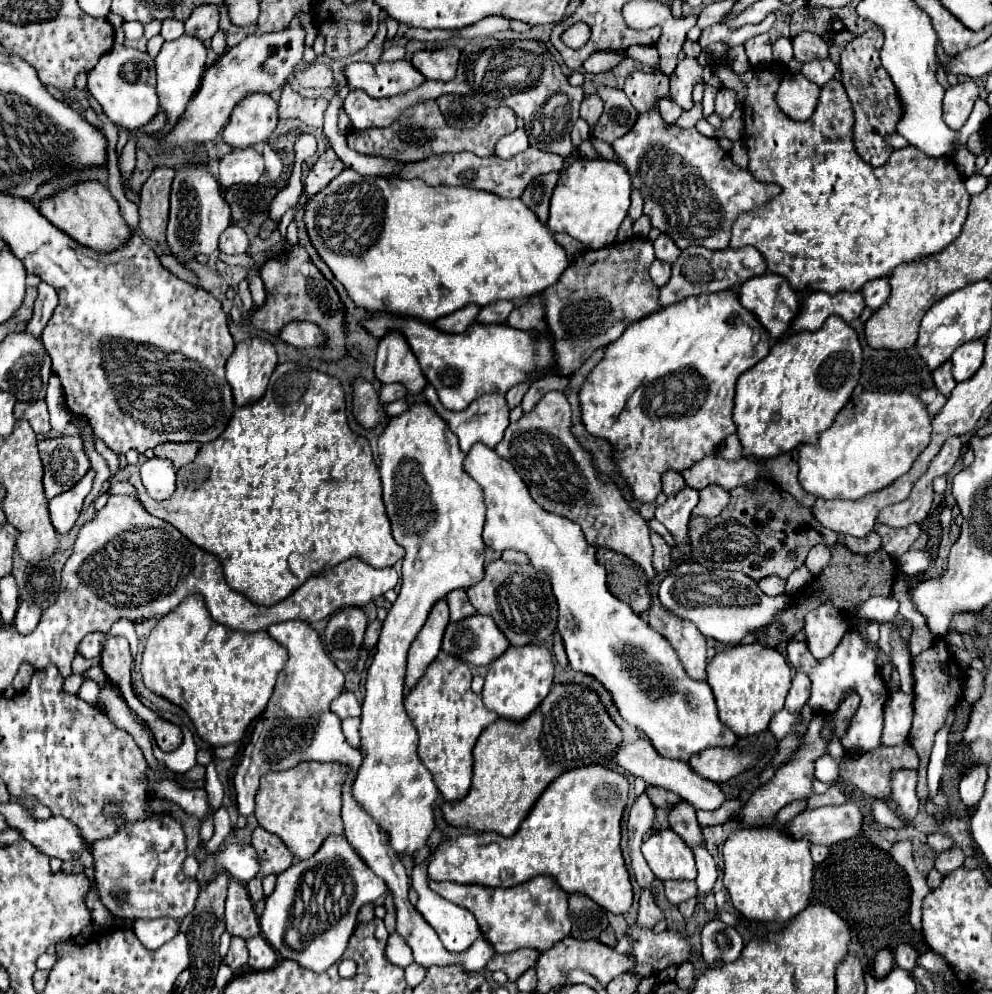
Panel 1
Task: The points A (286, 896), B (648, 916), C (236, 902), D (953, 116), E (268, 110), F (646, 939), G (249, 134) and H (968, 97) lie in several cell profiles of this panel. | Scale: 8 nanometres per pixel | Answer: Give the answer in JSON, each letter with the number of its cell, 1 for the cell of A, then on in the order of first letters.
{"A":1,"B":2,"C":3,"D":4,"E":5,"F":6,"G":5,"H":4}

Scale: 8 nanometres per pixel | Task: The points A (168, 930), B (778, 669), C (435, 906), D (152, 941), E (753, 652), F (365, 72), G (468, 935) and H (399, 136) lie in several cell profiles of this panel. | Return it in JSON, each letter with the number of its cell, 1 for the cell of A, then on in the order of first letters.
{"A":1,"B":2,"C":3,"D":1,"E":2,"F":4,"G":3,"H":5}

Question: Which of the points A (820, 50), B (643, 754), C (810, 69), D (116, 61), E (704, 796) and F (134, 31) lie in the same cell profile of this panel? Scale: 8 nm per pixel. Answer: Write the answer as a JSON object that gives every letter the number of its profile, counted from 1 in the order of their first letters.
{"A":1,"B":2,"C":3,"D":4,"E":2,"F":5}

